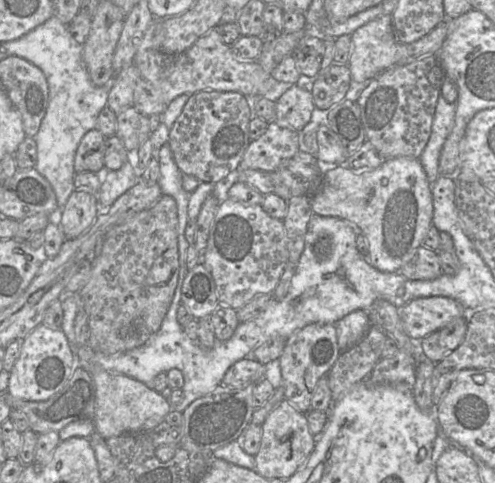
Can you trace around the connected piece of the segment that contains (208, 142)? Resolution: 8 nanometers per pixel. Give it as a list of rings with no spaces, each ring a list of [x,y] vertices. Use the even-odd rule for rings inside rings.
[[[205,90],[193,93],[172,125],[168,144],[183,174],[216,183],[237,170],[251,139],[252,101],[238,92]]]

